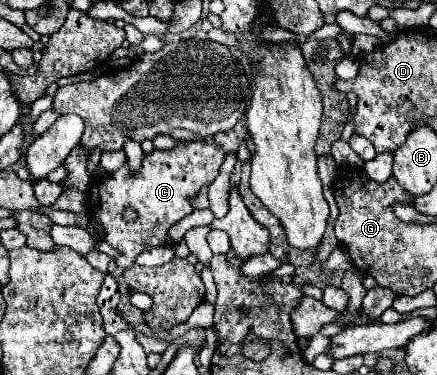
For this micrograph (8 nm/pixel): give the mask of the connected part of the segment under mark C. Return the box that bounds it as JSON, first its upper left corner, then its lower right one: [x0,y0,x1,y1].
[88,141,224,269]

